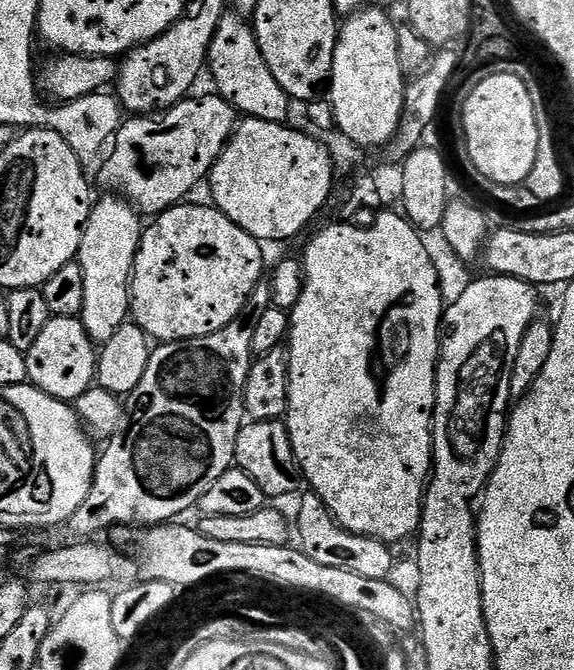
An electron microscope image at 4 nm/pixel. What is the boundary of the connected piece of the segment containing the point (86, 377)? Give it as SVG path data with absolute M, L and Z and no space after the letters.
M53 316L25 355L27 383L56 400L74 402L93 387L97 359L97 345L86 334L81 320L74 316Z

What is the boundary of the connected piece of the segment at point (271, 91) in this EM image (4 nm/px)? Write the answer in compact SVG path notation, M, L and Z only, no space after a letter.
M239 14L224 15L212 39L206 68L209 73L212 71L215 91L237 113L254 120L285 123L290 97L282 86L278 86L274 74L270 74L270 66L266 66L266 58L262 58L255 31L245 17Z

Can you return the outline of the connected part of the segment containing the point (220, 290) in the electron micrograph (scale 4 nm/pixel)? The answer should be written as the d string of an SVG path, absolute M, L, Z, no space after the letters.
M192 203L167 208L140 237L132 271L130 316L156 342L197 340L222 330L234 322L263 277L261 241L230 222L219 208Z

